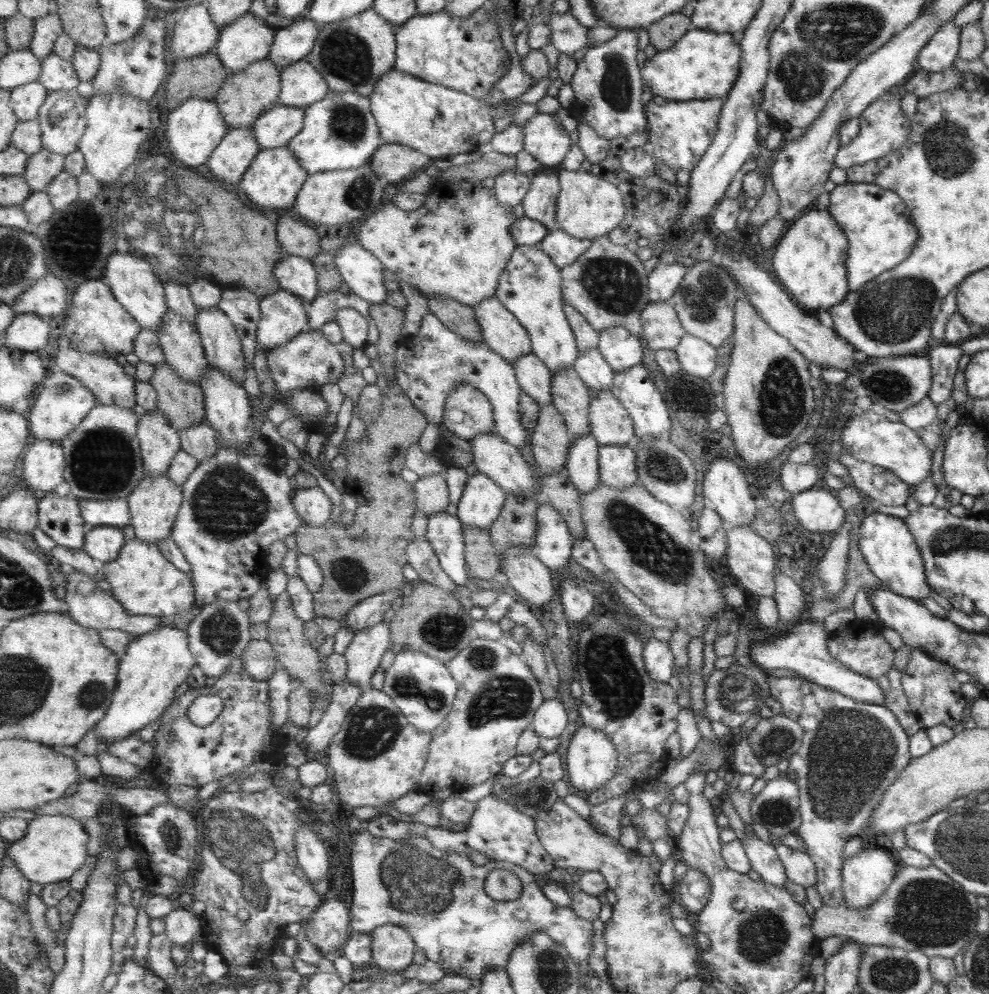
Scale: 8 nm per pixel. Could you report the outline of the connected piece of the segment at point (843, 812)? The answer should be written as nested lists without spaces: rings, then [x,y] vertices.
[[[737,663],[730,664],[725,673],[730,675],[738,675],[739,677],[749,678],[754,688],[758,688],[757,707],[759,704],[765,702],[765,700],[771,696],[781,705],[780,714],[787,718],[795,720],[801,726],[803,734],[800,747],[794,752],[794,754],[787,759],[788,765],[785,771],[785,778],[794,782],[798,788],[798,813],[800,814],[800,825],[794,830],[795,835],[799,836],[805,844],[804,853],[812,860],[815,868],[816,882],[813,890],[819,894],[821,903],[826,906],[840,906],[843,904],[843,896],[841,894],[841,868],[842,868],[842,854],[843,844],[847,842],[851,837],[861,832],[865,826],[868,826],[868,820],[871,816],[872,810],[879,804],[882,799],[883,793],[891,786],[891,783],[898,778],[899,772],[904,769],[904,766],[909,762],[911,758],[908,753],[908,736],[904,733],[904,730],[899,726],[895,715],[886,706],[877,706],[875,703],[869,702],[857,702],[853,698],[849,698],[846,695],[838,694],[829,688],[817,685],[811,682],[806,682],[799,677],[773,677],[772,675],[764,675],[762,671],[756,668],[755,665],[750,667],[743,667]]]

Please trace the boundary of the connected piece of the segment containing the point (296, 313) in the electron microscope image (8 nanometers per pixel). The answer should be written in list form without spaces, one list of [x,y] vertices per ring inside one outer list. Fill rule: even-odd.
[[[281,288],[277,293],[261,299],[262,317],[259,321],[257,342],[265,352],[274,349],[277,345],[285,345],[286,342],[293,341],[299,333],[309,329],[310,318],[304,306],[305,302],[299,295]]]

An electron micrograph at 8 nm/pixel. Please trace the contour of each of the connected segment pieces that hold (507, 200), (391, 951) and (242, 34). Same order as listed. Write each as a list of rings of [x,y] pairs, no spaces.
[[[511,169],[496,176],[493,190],[499,202],[507,206],[517,206],[524,202],[531,187],[530,176],[519,169]]]
[[[387,924],[375,929],[370,935],[373,962],[382,970],[395,972],[413,965],[417,947],[408,930]]]
[[[249,12],[221,29],[215,54],[230,73],[241,73],[247,65],[267,60],[277,28]]]

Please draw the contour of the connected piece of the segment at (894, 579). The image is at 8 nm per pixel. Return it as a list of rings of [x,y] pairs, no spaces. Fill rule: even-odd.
[[[866,510],[861,514],[861,523],[857,532],[857,546],[873,576],[879,578],[889,591],[899,596],[920,602],[923,598],[929,598],[931,591],[925,582],[925,573],[919,550],[915,545],[911,534],[902,519]]]

